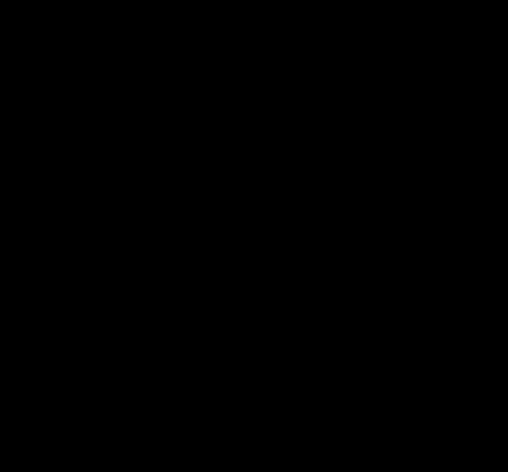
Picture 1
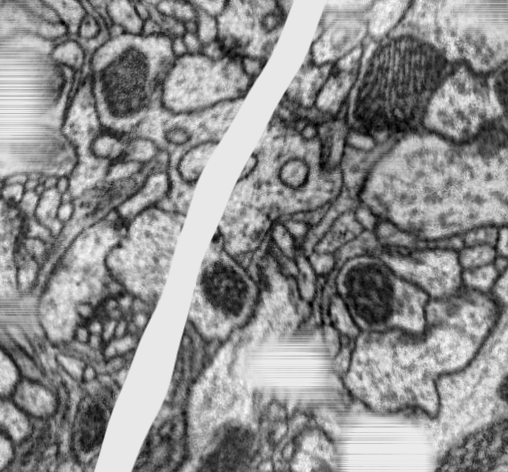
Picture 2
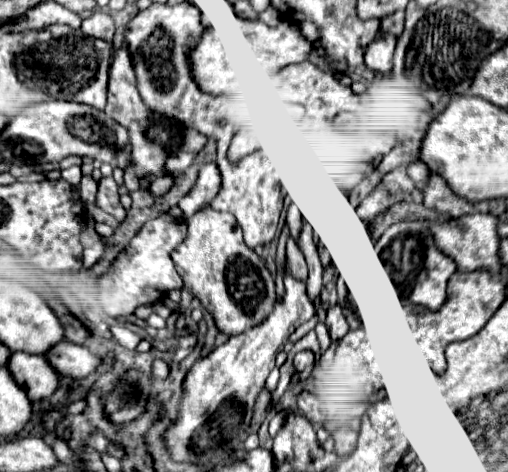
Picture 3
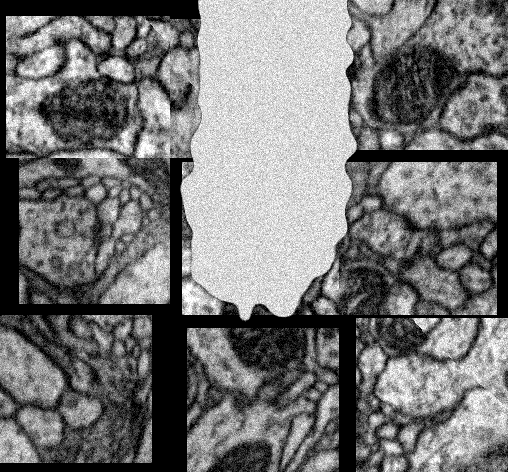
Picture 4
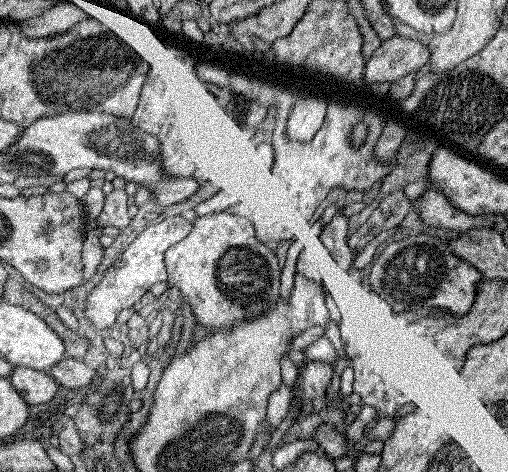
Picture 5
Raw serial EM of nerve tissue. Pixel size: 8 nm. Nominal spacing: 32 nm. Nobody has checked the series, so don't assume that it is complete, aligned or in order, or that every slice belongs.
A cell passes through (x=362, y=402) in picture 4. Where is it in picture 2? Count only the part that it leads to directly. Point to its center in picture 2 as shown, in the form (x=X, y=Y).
(x=342, y=321)

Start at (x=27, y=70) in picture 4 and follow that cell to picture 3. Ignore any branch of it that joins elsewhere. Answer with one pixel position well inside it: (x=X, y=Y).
(x=44, y=14)

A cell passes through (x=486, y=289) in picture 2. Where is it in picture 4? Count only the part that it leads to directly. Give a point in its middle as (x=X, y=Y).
(x=475, y=280)

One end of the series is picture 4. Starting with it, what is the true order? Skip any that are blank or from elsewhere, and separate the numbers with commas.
4, 5, 3, 2

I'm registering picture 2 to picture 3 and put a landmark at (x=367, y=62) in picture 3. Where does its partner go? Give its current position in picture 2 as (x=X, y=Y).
(x=320, y=105)

